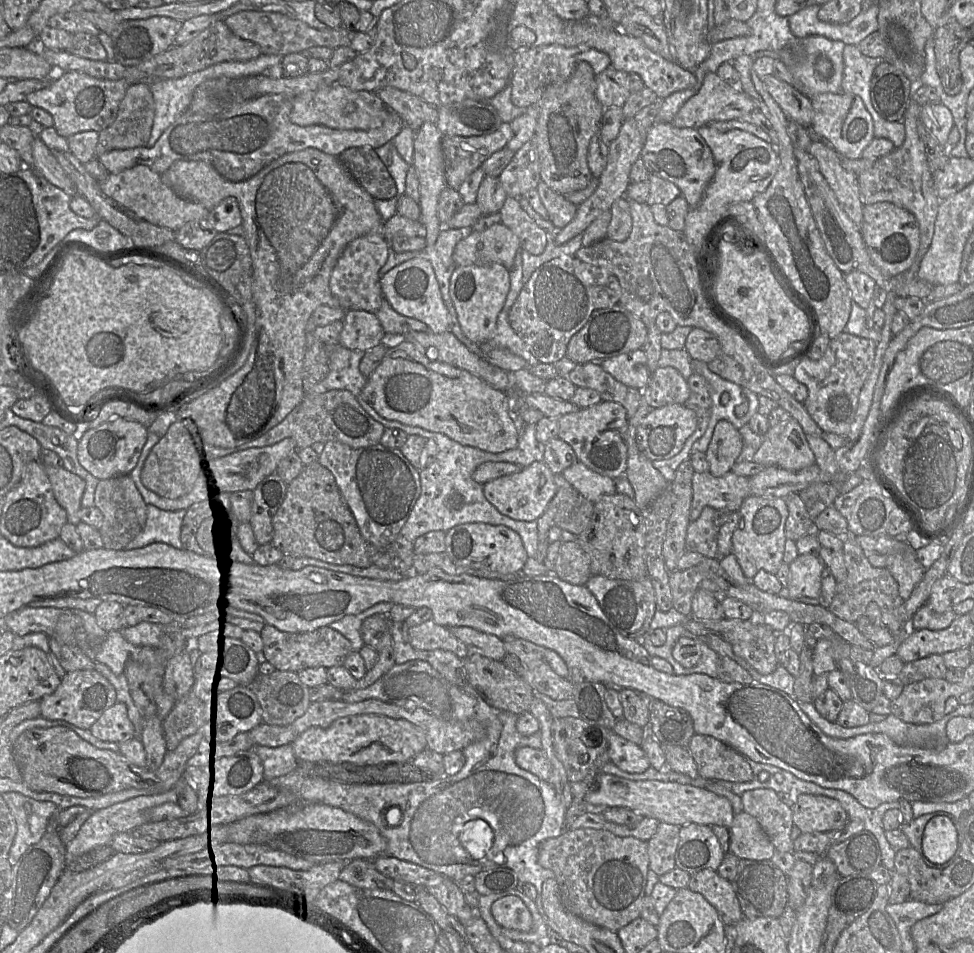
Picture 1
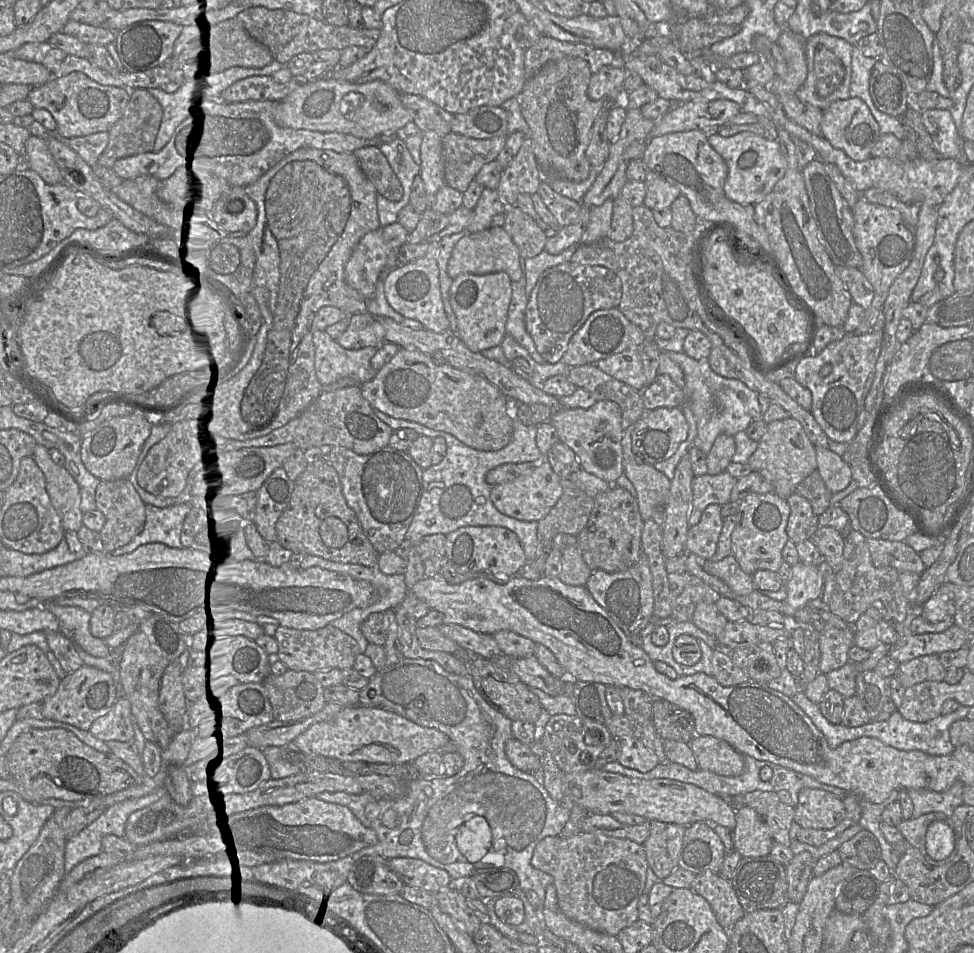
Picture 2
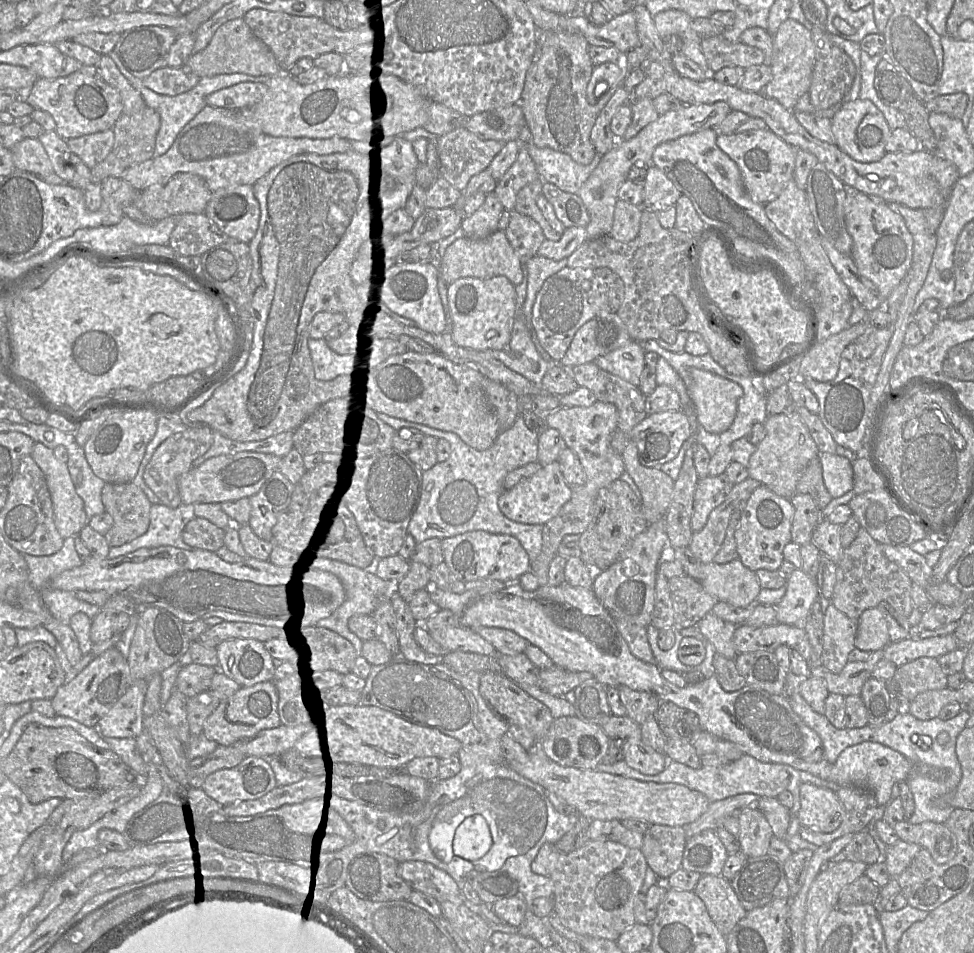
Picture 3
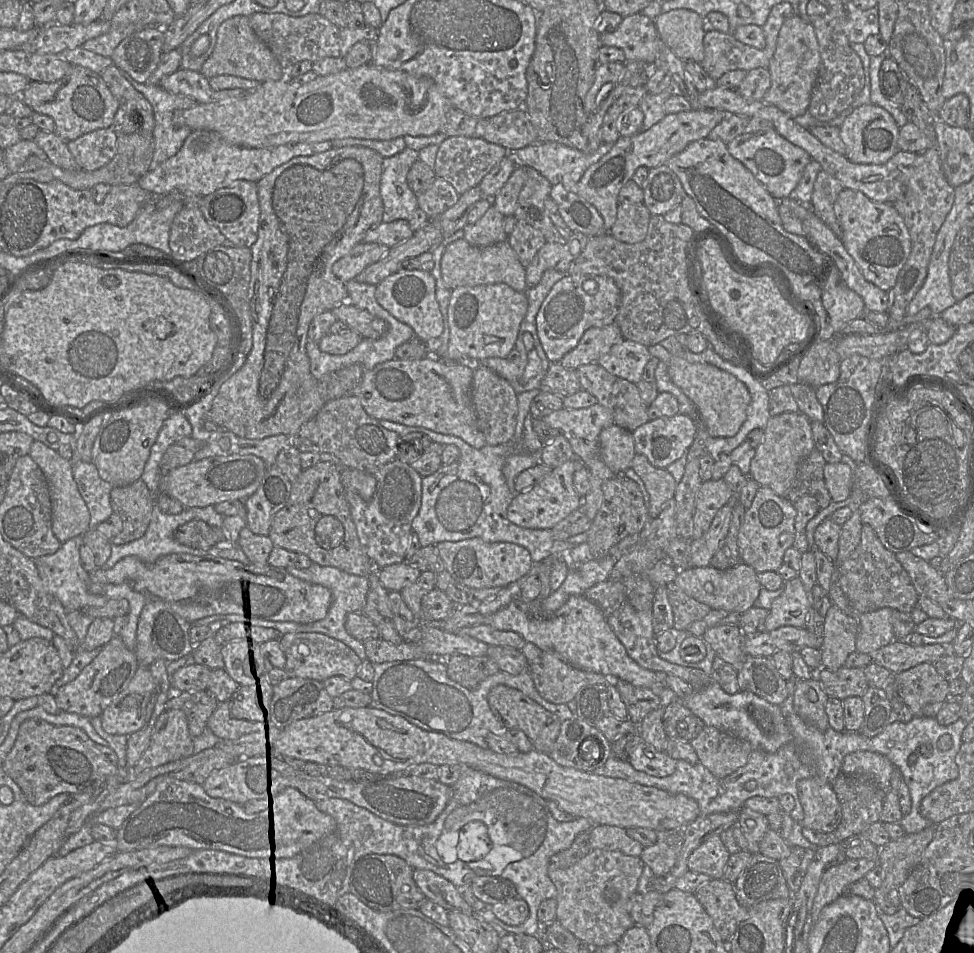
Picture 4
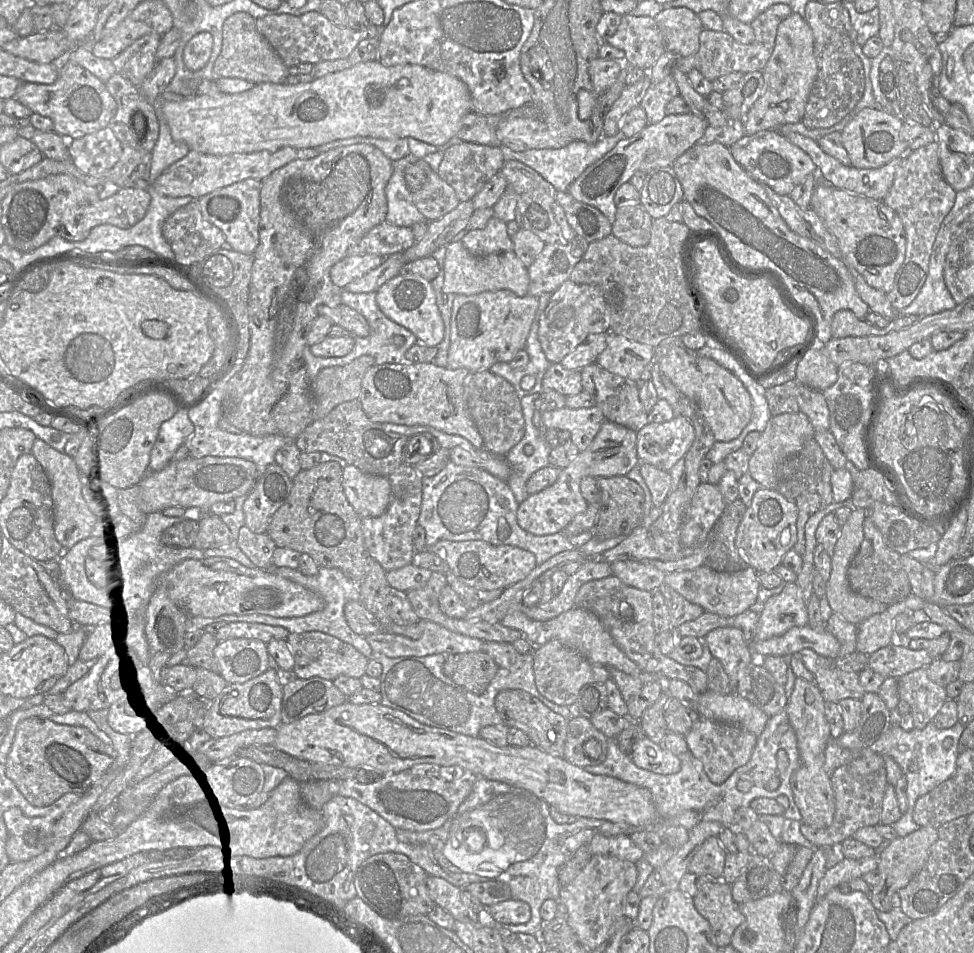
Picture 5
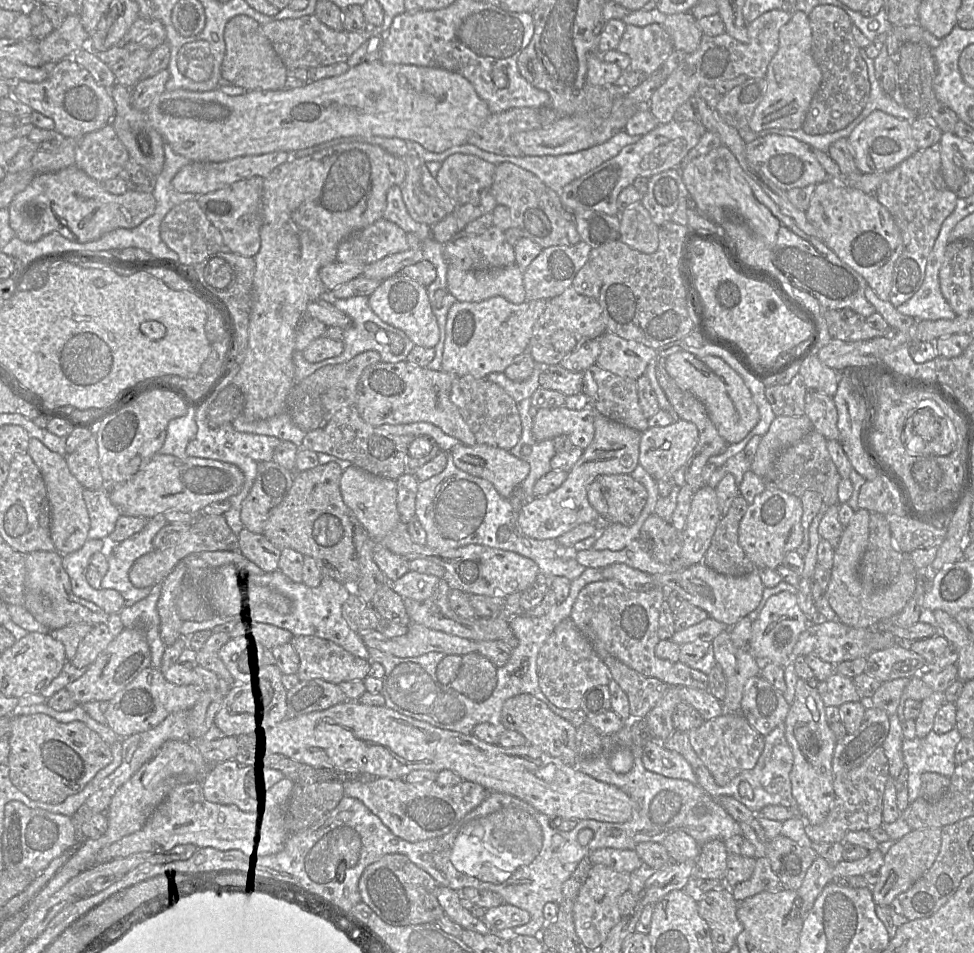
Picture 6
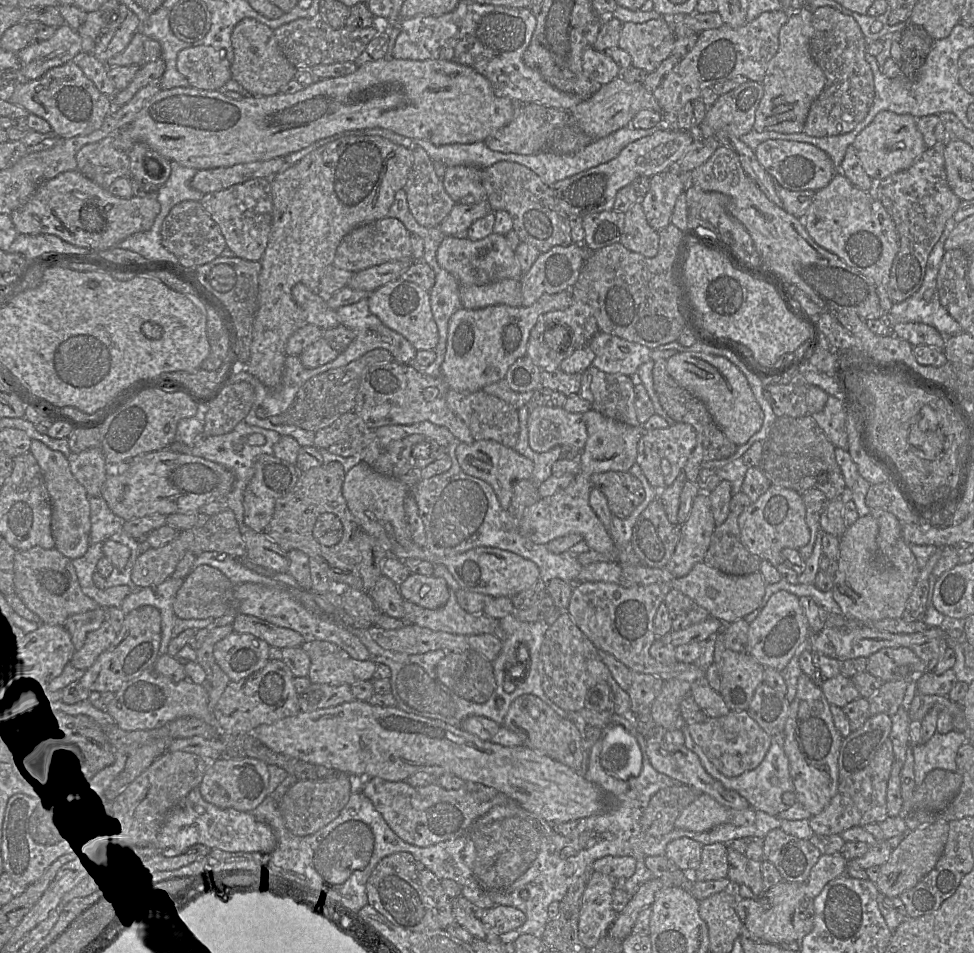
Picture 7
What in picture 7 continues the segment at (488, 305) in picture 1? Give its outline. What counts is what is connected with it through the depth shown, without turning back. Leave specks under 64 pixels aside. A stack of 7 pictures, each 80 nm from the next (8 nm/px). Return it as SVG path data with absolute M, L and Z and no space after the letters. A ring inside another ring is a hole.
M572 288L556 293L543 294L528 307L505 304L480 309L462 307L449 320L447 350L441 365L441 377L451 390L475 392L505 378L508 368L526 355L530 332L538 318L555 310L565 310L573 302Z

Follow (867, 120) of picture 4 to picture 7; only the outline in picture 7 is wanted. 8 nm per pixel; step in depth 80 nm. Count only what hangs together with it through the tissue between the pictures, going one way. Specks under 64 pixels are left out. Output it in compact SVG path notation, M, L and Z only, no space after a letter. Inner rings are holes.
M879 112L872 122L855 138L852 146L866 174L873 180L882 180L894 173L908 169L927 149L917 128L917 118L911 114Z

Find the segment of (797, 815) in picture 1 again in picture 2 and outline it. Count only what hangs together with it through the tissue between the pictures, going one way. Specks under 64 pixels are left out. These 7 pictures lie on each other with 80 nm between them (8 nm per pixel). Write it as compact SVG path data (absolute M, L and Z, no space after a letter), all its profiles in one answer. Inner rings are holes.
M802 789L794 810L794 822L804 829L832 829L845 817L842 800L821 789Z

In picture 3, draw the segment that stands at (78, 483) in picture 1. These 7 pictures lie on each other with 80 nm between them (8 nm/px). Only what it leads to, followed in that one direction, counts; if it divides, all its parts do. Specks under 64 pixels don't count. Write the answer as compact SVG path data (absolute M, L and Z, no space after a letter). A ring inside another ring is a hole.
M35 442L31 457L45 476L50 493L54 522L63 539L78 536L88 523L84 502L77 494L67 464L59 461L53 450Z

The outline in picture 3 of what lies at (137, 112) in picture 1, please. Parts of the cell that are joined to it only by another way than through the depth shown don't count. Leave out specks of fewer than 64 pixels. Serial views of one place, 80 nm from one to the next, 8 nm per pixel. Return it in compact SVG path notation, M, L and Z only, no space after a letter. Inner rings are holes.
M148 106L143 111L132 115L122 113L112 128L114 144L111 152L103 161L91 169L92 183L100 183L107 177L121 177L129 167L153 158L160 125L159 113Z

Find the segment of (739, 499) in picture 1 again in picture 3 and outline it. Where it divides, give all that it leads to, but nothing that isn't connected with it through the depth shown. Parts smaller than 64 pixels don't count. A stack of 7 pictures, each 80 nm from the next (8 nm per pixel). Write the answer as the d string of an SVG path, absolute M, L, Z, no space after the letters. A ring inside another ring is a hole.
M725 473L698 480L690 524L692 532L697 532L705 526L709 514L726 500L733 486Z

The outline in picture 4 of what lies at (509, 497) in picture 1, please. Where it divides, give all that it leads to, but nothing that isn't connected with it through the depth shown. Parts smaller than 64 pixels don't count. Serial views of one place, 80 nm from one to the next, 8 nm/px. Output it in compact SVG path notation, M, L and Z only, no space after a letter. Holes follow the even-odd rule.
M575 457L553 468L550 474L531 489L517 493L508 507L508 520L522 528L551 530L557 523L582 505L583 498L573 486L573 476L576 469L577 458Z

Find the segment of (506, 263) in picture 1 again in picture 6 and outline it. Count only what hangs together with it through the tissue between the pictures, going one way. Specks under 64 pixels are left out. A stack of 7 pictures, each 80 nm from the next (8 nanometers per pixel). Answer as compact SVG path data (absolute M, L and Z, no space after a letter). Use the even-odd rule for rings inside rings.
M517 264L483 271L463 271L449 265L447 291L461 302L481 302L495 296L514 304L526 301L524 272Z

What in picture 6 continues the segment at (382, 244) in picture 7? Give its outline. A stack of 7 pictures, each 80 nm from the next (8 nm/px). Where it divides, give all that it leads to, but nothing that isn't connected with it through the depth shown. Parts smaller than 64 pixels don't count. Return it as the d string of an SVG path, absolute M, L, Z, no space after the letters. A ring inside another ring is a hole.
M381 218L343 240L336 261L368 265L409 249L407 233L395 223Z

